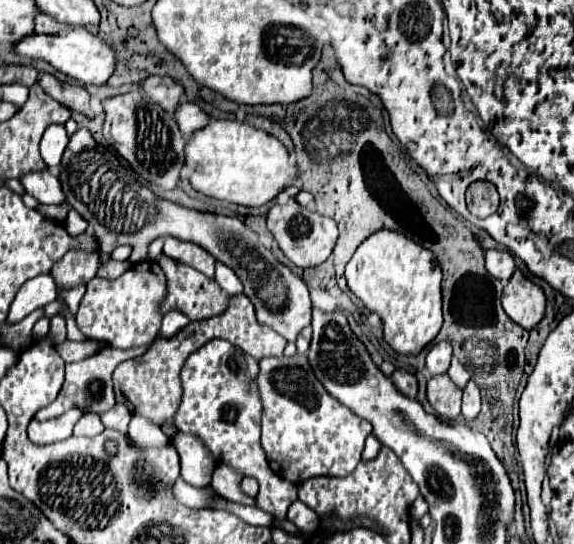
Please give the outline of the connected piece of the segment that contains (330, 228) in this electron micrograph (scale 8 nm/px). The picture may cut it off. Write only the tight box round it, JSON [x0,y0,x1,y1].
[266,198,338,268]

